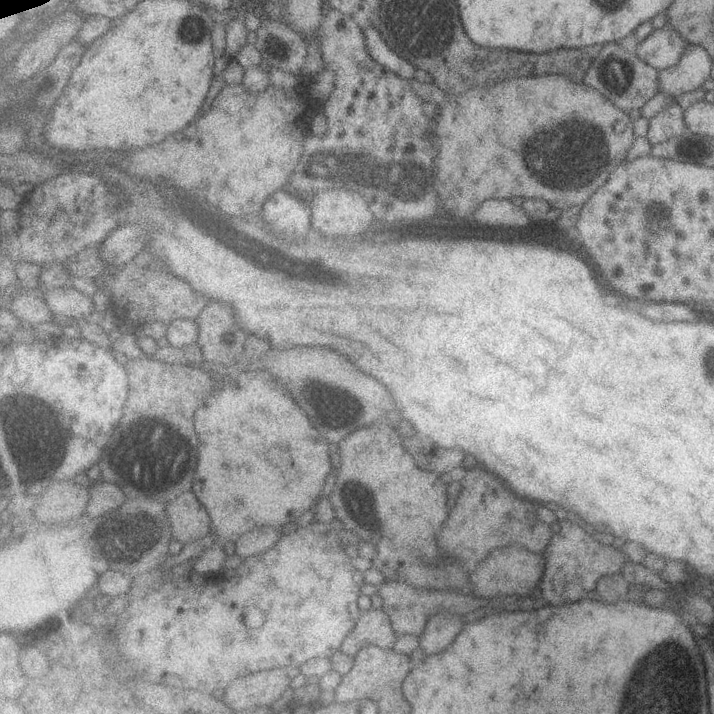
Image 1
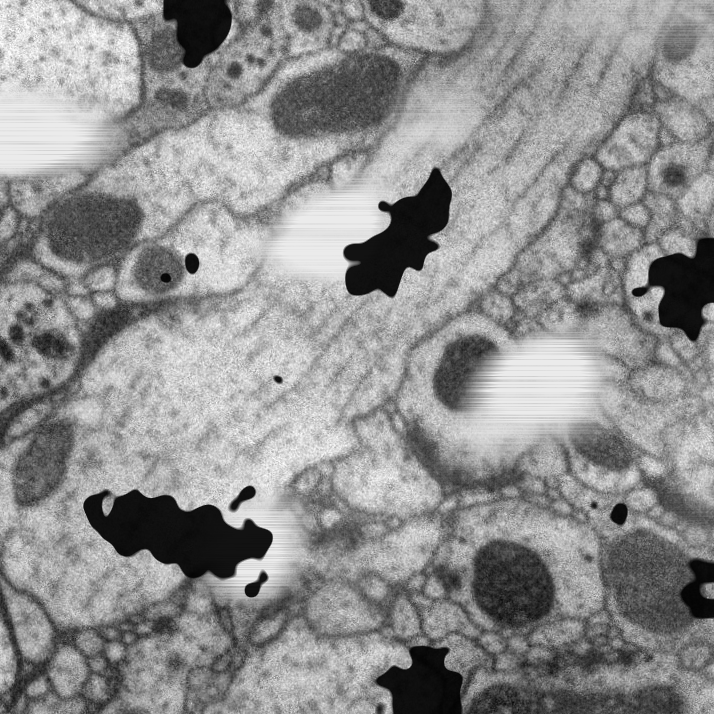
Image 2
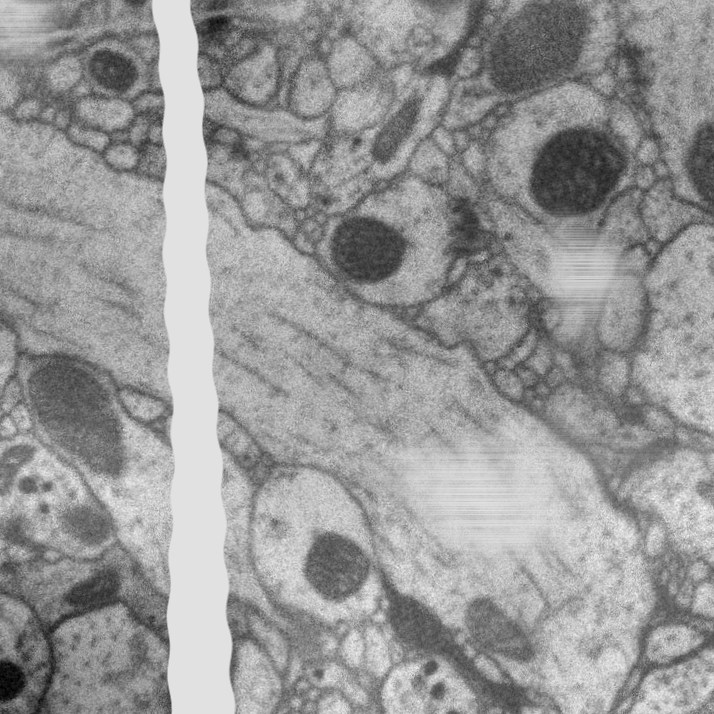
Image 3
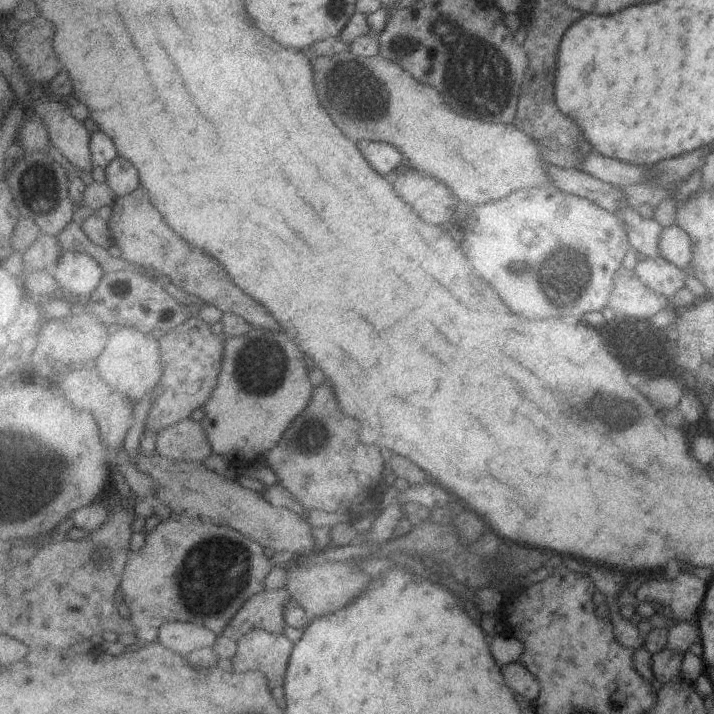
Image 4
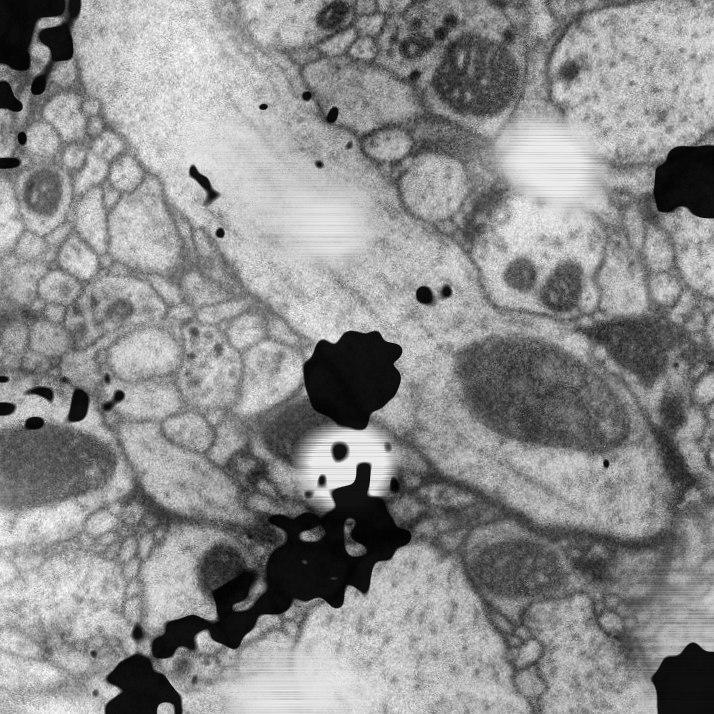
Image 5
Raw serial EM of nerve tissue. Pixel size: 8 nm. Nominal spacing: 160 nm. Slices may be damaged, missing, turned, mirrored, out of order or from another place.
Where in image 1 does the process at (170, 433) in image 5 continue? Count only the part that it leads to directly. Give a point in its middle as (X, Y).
(189, 518)

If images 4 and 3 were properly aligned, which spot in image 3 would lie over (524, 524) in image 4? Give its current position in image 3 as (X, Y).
(567, 494)

